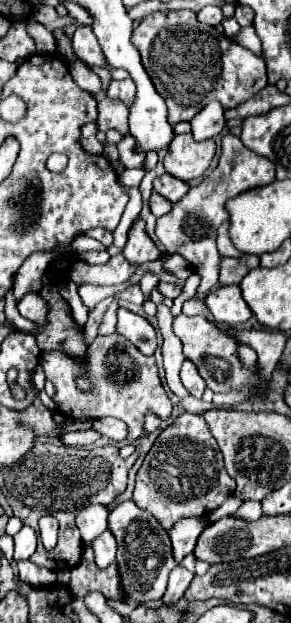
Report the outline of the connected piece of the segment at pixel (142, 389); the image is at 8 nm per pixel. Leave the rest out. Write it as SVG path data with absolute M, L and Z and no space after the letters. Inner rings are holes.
M118 334L98 336L86 350L86 358L70 358L62 352L44 352L42 368L46 380L54 384L56 410L68 420L78 418L104 418L112 416L128 426L128 442L136 442L144 436L144 418L148 412L156 412L160 420L166 420L172 412L172 402L166 396L156 362L152 356L144 356L134 344ZM90 378L92 388L88 392L78 390L76 380Z

